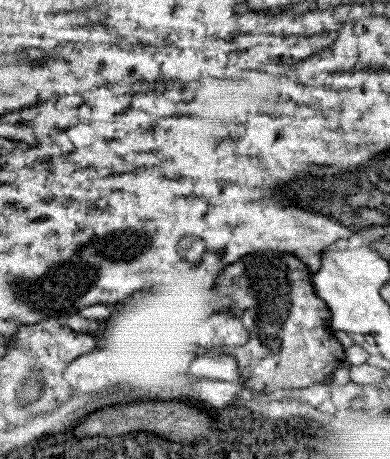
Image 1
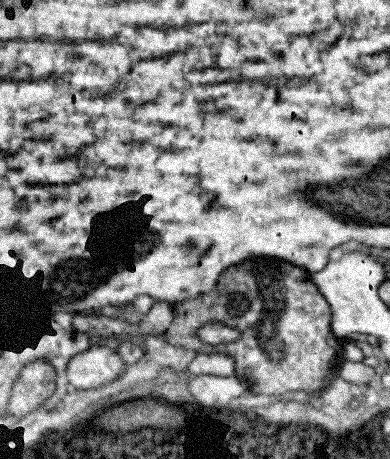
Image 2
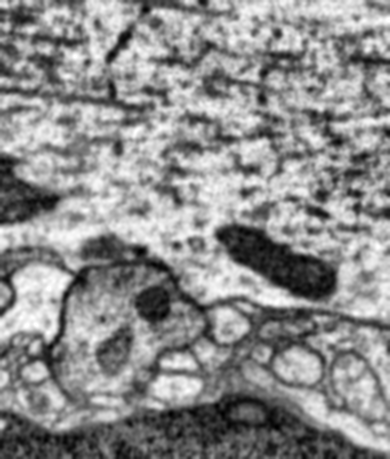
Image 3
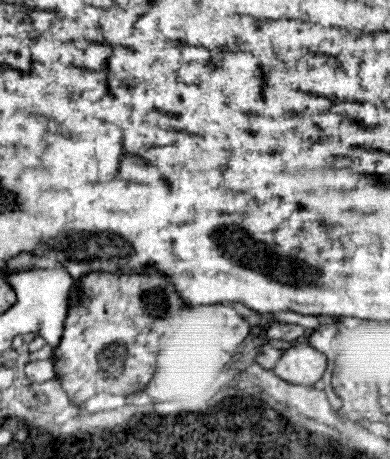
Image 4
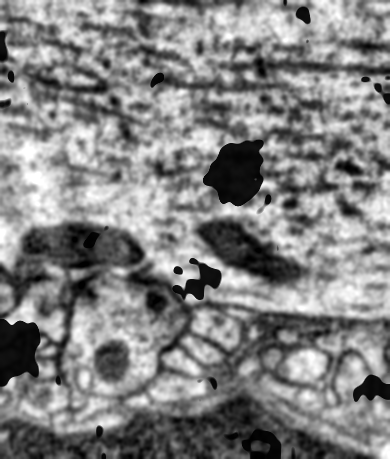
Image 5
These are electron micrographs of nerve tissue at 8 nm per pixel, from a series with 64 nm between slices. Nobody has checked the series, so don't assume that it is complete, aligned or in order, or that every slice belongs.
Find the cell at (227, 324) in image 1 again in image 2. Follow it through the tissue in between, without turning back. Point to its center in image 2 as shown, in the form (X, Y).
(213, 333)

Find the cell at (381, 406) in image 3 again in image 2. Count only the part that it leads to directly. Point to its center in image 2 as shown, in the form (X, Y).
(36, 382)

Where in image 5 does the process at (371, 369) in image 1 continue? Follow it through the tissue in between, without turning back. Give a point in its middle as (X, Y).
(47, 370)

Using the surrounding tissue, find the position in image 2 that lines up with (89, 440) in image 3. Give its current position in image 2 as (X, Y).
(300, 440)

